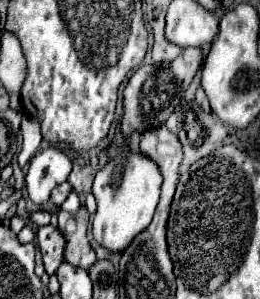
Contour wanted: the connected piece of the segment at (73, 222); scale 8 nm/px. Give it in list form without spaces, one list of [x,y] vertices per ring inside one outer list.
[[[80,207],[76,213],[68,213],[68,211],[58,213],[58,229],[66,237],[64,261],[82,269],[88,269],[88,265],[96,261],[96,255],[86,237],[88,217],[90,215],[86,207]]]

